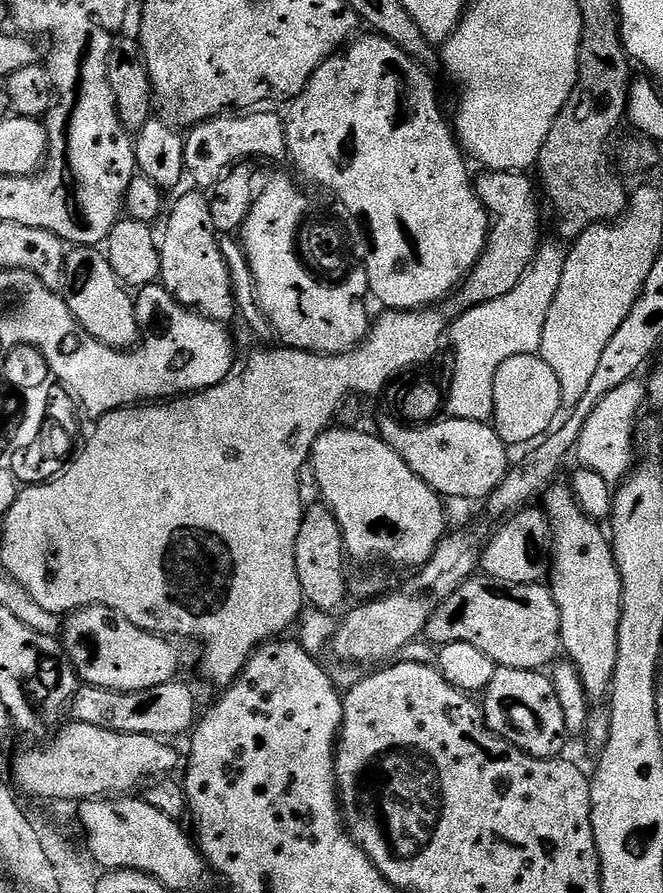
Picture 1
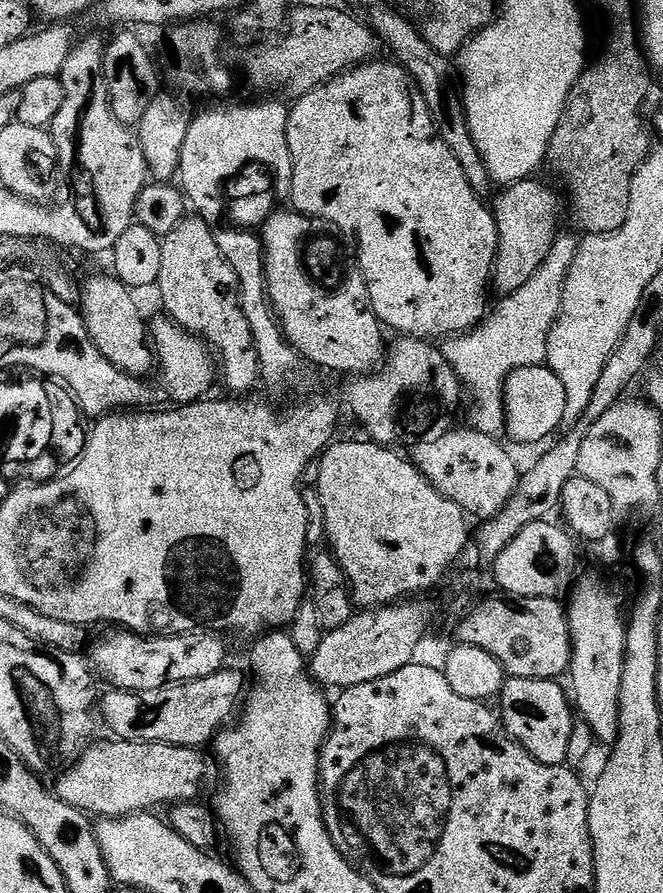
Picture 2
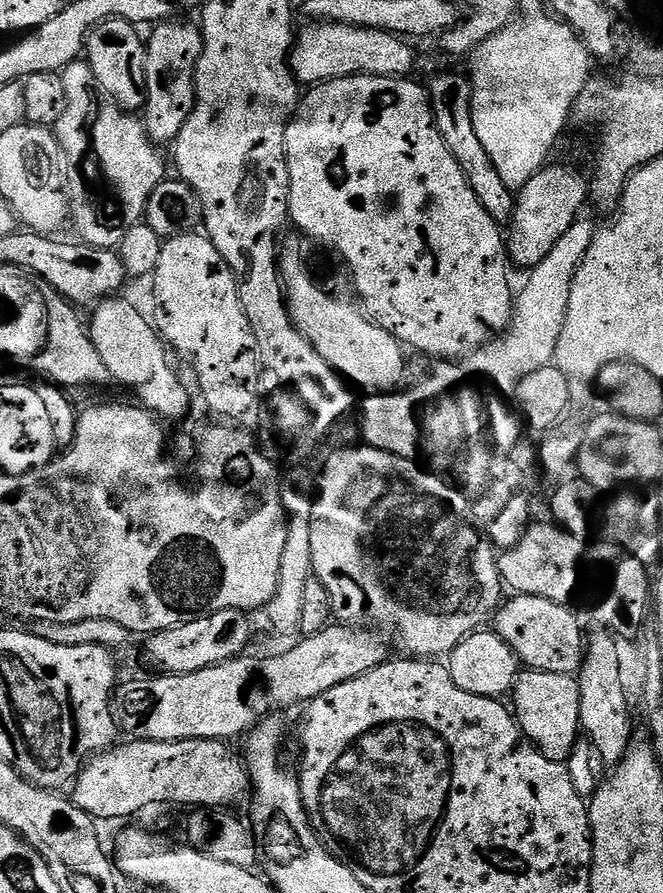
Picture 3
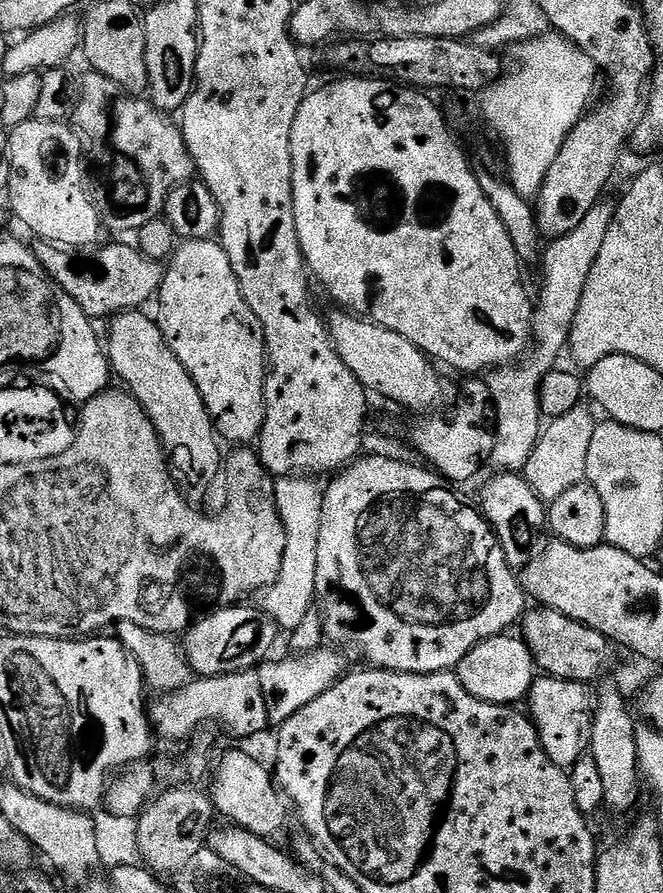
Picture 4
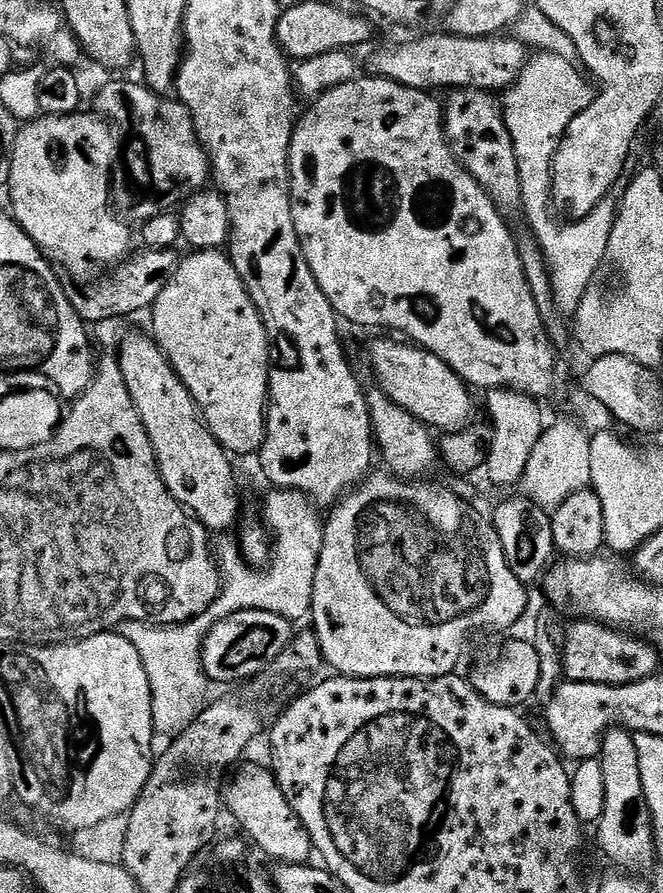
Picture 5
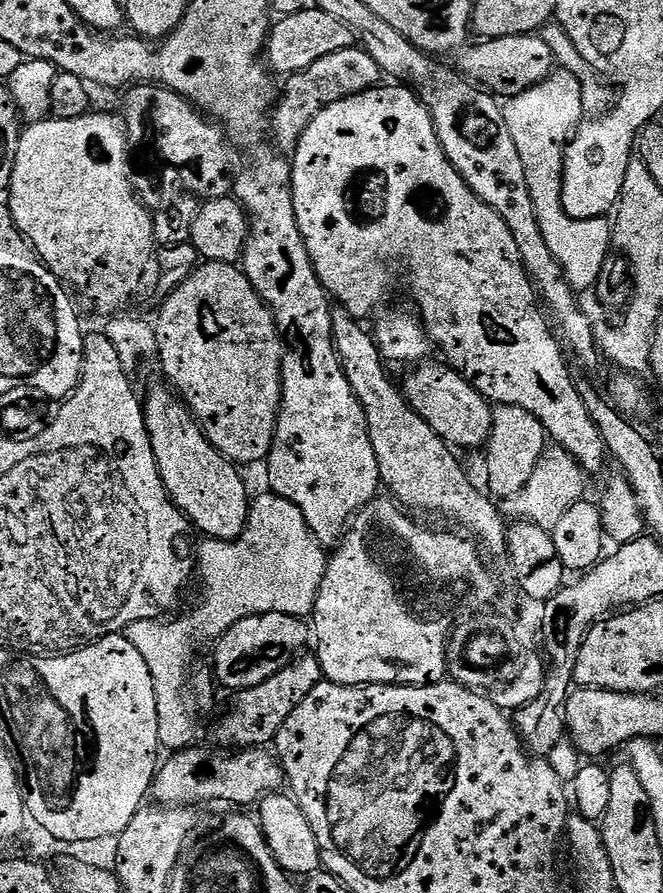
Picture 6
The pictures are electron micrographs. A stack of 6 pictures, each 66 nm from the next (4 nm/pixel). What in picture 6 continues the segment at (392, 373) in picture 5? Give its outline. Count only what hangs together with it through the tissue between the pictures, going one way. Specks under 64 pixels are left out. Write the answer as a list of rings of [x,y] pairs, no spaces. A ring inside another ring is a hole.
[[[421,363],[409,371],[412,373],[409,374],[408,381],[402,384],[408,405],[427,422],[430,430],[434,430],[451,447],[483,449],[492,435],[491,403],[478,394],[455,368],[443,363],[432,363]]]

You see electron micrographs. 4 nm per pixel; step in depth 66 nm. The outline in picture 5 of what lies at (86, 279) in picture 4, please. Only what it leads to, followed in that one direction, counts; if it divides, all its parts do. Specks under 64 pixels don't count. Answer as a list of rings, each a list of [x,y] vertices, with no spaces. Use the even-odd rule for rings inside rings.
[[[147,249],[142,254],[143,256],[129,257],[113,271],[114,275],[92,285],[91,288],[67,289],[68,300],[84,323],[93,324],[112,317],[130,318],[130,315],[142,310],[147,311],[152,306],[158,294],[165,288],[166,282],[175,274],[181,257],[175,249]]]

